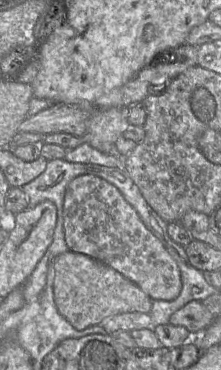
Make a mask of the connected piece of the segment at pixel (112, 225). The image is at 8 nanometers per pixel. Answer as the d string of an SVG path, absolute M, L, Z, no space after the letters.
M92 174L77 176L66 187L63 217L65 241L70 251L85 254L115 269L135 283L151 300L170 301L178 297L182 283L176 261L113 184Z

